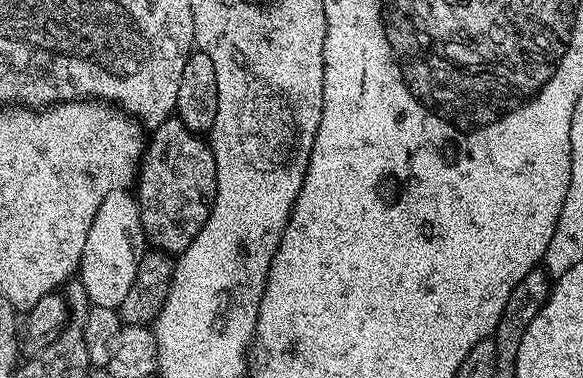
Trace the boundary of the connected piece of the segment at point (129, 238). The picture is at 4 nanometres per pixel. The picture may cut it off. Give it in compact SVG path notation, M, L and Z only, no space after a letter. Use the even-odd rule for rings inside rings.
M130 194L124 195L120 196L122 199L118 203L107 201L96 211L88 227L83 257L77 268L90 304L99 308L119 308L134 283L139 252L145 245L140 208Z

